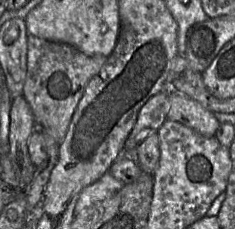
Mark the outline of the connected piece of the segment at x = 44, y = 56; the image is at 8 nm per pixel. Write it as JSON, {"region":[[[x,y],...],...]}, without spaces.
{"region":[[[28,35],[27,76],[23,96],[30,104],[37,125],[45,127],[57,141],[57,157],[52,169],[58,161],[59,145],[67,134],[85,87],[90,79],[99,73],[107,57],[101,54],[88,55],[70,44]]]}

